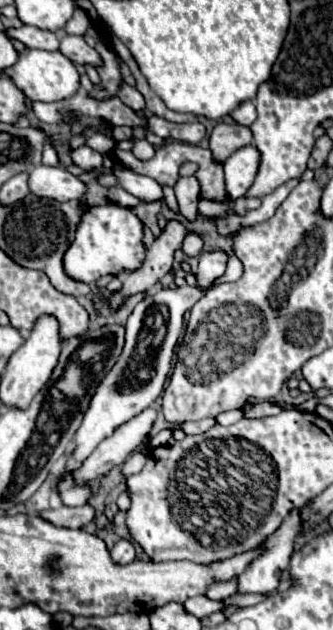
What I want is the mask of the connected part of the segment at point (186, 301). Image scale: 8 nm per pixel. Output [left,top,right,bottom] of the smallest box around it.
[60,250,228,506]

